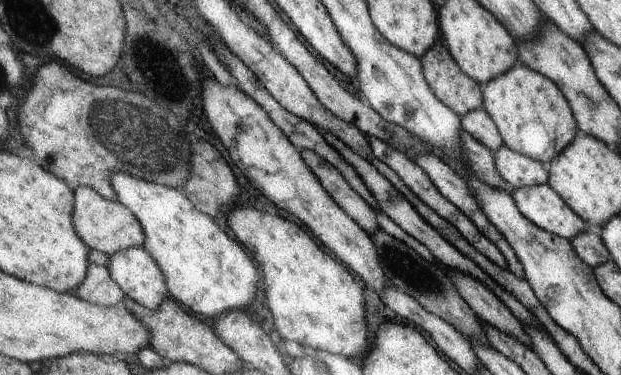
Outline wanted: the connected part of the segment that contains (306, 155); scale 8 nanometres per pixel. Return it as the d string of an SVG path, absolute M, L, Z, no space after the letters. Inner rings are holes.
M305 149L302 153L305 164L316 173L316 177L332 195L333 200L369 234L377 232L380 223L376 210L349 184L340 169L329 164L329 161L311 149Z

